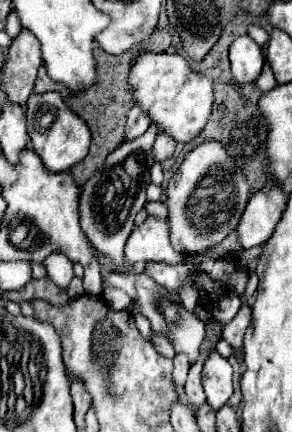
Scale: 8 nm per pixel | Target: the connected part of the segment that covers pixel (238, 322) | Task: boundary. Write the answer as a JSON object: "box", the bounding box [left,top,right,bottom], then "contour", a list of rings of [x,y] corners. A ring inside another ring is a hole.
{"box":[222,305,252,351],"contour":[[[242,305],[240,311],[236,313],[236,317],[224,325],[222,339],[226,339],[236,351],[240,351],[242,339],[244,339],[244,333],[246,333],[250,321],[252,321],[252,309],[250,309],[250,305]]]}

